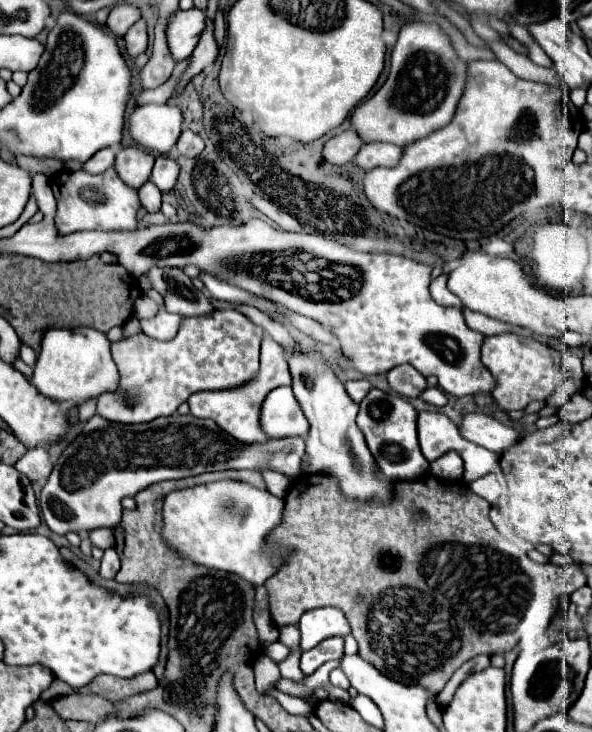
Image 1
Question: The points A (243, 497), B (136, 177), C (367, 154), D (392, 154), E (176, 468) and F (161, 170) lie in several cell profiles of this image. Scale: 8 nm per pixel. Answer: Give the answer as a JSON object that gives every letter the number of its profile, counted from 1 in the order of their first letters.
{"A":1,"B":2,"C":3,"D":3,"E":4,"F":5}

